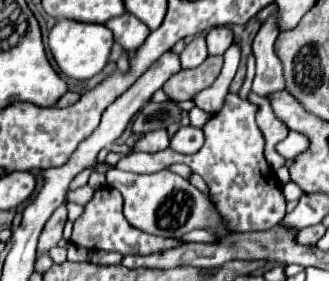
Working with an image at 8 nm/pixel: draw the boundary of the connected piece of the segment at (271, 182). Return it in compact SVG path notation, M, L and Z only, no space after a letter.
M256 19L250 20L246 25L231 26L234 40L241 46L241 61L236 75L231 82L229 91L225 97L225 105L219 113L215 113L203 127L205 133L205 145L193 153L193 155L181 155L173 149L165 149L159 153L133 153L125 155L117 167L131 173L153 173L161 171L173 163L185 163L191 167L193 173L199 173L203 181L209 187L209 201L213 203L213 209L221 217L227 231L259 231L259 229L271 229L273 225L281 223L285 217L285 197L281 193L281 185L269 167L269 163L263 157L263 135L259 127L255 125L255 111L257 107L249 101L241 99L239 92L246 76L246 62L252 53L252 42L260 23Z

